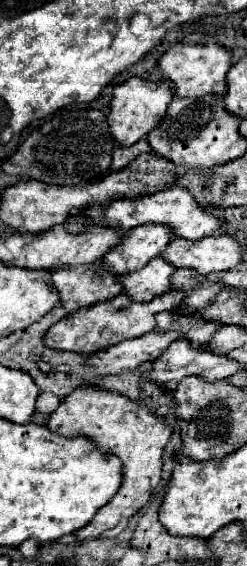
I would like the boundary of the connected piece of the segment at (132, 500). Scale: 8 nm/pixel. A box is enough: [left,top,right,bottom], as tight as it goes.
[48,385,172,541]

